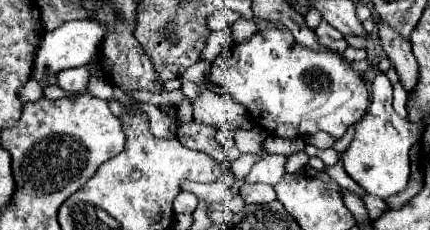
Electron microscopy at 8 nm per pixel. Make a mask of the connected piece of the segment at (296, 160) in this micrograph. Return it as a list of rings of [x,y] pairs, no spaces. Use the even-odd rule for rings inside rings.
[[[298,151],[298,153],[294,153],[294,155],[288,157],[286,171],[288,171],[288,173],[296,173],[296,171],[302,169],[306,163],[308,163],[308,155],[306,155],[304,151]]]

